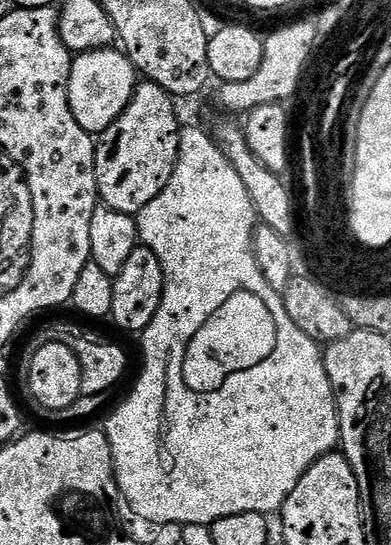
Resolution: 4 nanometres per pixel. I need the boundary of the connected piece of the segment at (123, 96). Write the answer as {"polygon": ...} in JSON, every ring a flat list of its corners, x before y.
{"polygon":[[101,49,77,54,72,61,68,100,74,121,89,133,103,133,128,107,136,91,138,72,120,49]]}

